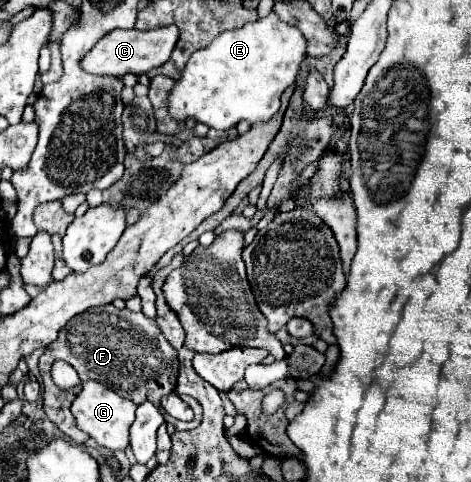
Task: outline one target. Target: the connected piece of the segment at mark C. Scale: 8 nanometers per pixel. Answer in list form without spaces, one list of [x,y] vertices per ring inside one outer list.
[[[165,26],[161,30],[113,30],[111,34],[105,34],[91,52],[87,52],[79,62],[83,70],[97,76],[125,76],[125,74],[145,74],[151,68],[161,66],[169,60],[175,42],[179,38],[179,30],[175,26]]]

